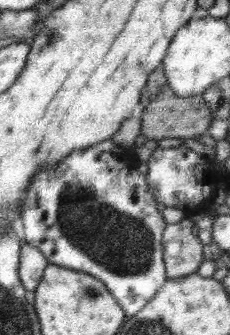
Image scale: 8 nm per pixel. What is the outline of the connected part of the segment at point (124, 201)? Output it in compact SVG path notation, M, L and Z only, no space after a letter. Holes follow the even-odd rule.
M104 140L93 147L81 151L70 152L63 159L63 164L43 169L31 183L31 196L27 196L27 212L23 212L23 234L25 242L38 248L48 265L74 269L89 273L101 279L109 291L118 299L123 308L127 308L127 316L135 316L145 307L158 291L165 286L165 266L163 264L163 244L161 234L165 230L165 222L161 212L157 210L154 193L147 194L145 176L137 172L137 156L133 147L121 154L121 144ZM125 158L133 158L125 162Z

